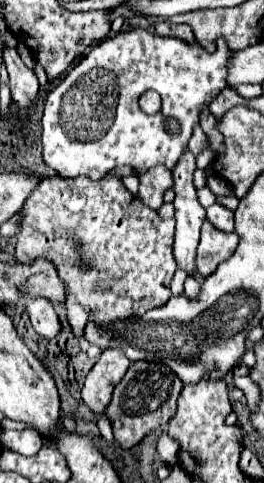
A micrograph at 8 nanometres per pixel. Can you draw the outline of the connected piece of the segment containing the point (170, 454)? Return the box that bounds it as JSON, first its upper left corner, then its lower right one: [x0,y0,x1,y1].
[157,432,177,466]

